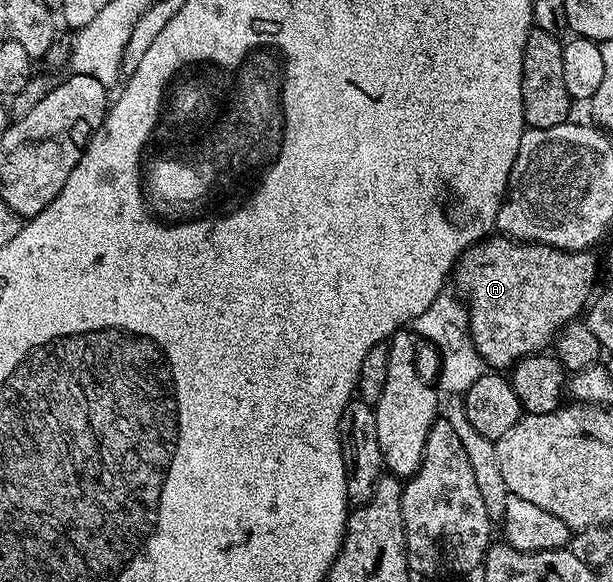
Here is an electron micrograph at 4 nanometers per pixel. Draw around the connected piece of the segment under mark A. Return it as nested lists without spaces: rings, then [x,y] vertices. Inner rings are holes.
[[[502,234],[496,235],[495,244],[480,243],[478,246],[472,247],[459,257],[453,269],[453,281],[457,287],[463,291],[462,299],[465,301],[468,314],[468,322],[470,324],[470,338],[475,343],[475,348],[479,352],[482,363],[491,370],[507,370],[510,369],[518,360],[526,356],[533,356],[544,351],[543,348],[552,343],[564,326],[580,315],[586,309],[589,301],[592,299],[593,291],[591,287],[595,284],[595,252],[588,250],[585,252],[562,252],[560,248],[550,248],[544,244],[528,244],[518,240],[512,240]]]

